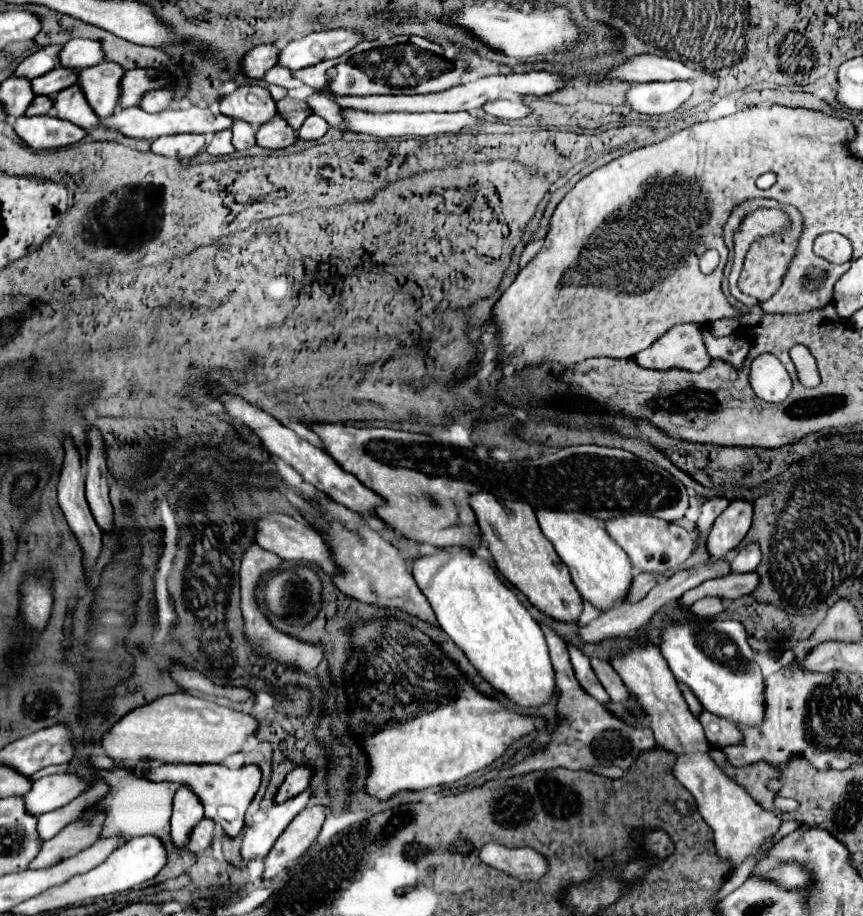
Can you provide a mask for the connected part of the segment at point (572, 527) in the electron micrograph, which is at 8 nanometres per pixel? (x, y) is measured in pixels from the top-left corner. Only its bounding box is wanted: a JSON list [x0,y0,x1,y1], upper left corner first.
[536,509,632,611]

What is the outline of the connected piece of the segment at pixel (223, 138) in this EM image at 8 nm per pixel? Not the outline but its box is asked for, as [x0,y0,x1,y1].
[206,129,234,157]

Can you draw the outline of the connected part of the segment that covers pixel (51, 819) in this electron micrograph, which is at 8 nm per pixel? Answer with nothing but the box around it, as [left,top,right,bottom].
[36,785,108,841]

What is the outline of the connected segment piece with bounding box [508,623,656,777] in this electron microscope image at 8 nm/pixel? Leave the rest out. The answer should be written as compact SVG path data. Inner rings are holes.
M540 623L540 629L546 637L546 645L550 651L556 687L562 691L560 701L558 701L558 713L562 715L562 725L552 733L546 749L540 749L532 757L520 761L516 767L512 767L508 771L508 777L516 777L516 775L530 773L530 771L540 771L540 769L556 769L556 767L592 771L594 767L602 767L602 765L618 765L622 769L628 769L628 765L634 763L634 759L638 757L640 751L656 749L654 735L648 727L634 729L634 727L622 723L602 703L598 703L594 697L590 697L580 687L580 683L576 681L576 677L572 673L572 665L570 665L570 657L568 657L564 639L560 639L560 635L544 623Z

